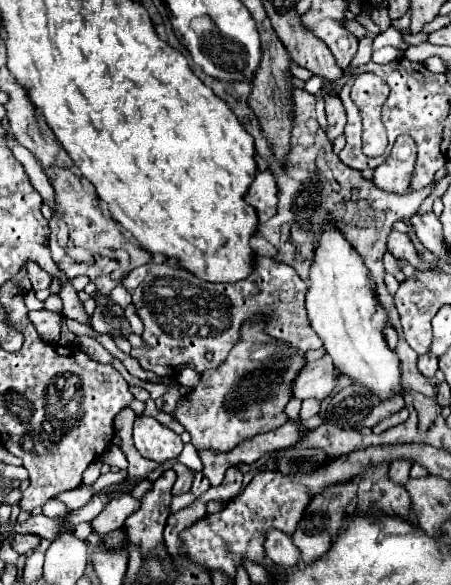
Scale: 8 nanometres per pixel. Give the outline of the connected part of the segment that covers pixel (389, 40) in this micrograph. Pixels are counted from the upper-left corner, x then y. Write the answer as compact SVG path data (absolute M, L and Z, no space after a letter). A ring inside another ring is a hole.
M388 28L386 32L382 32L374 38L374 48L384 48L384 46L394 46L402 52L408 48L408 44L402 40L402 34L396 28Z

